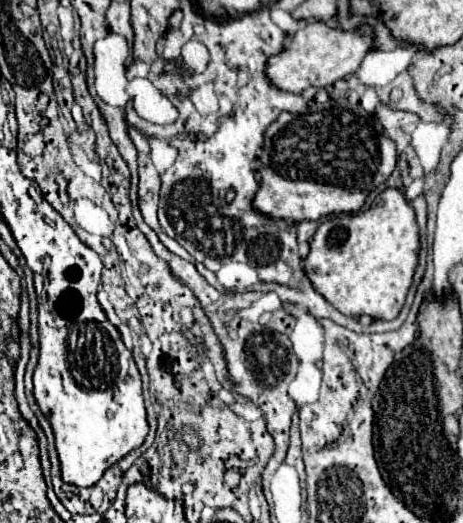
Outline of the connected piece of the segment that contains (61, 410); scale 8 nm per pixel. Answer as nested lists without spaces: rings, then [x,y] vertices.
[[[78,237],[62,247],[60,245],[56,247],[56,243],[46,239],[44,251],[46,257],[50,257],[50,263],[44,261],[42,269],[30,267],[33,274],[36,271],[36,275],[40,275],[40,279],[36,279],[36,287],[42,293],[46,291],[46,303],[48,303],[48,307],[44,307],[42,303],[38,305],[40,359],[34,371],[34,397],[54,429],[62,481],[78,487],[92,487],[108,467],[112,467],[130,451],[140,447],[148,435],[148,421],[142,399],[142,381],[138,367],[132,359],[132,353],[124,347],[118,329],[106,319],[106,313],[96,301],[96,289],[100,285],[100,273],[102,273],[100,257]]]

